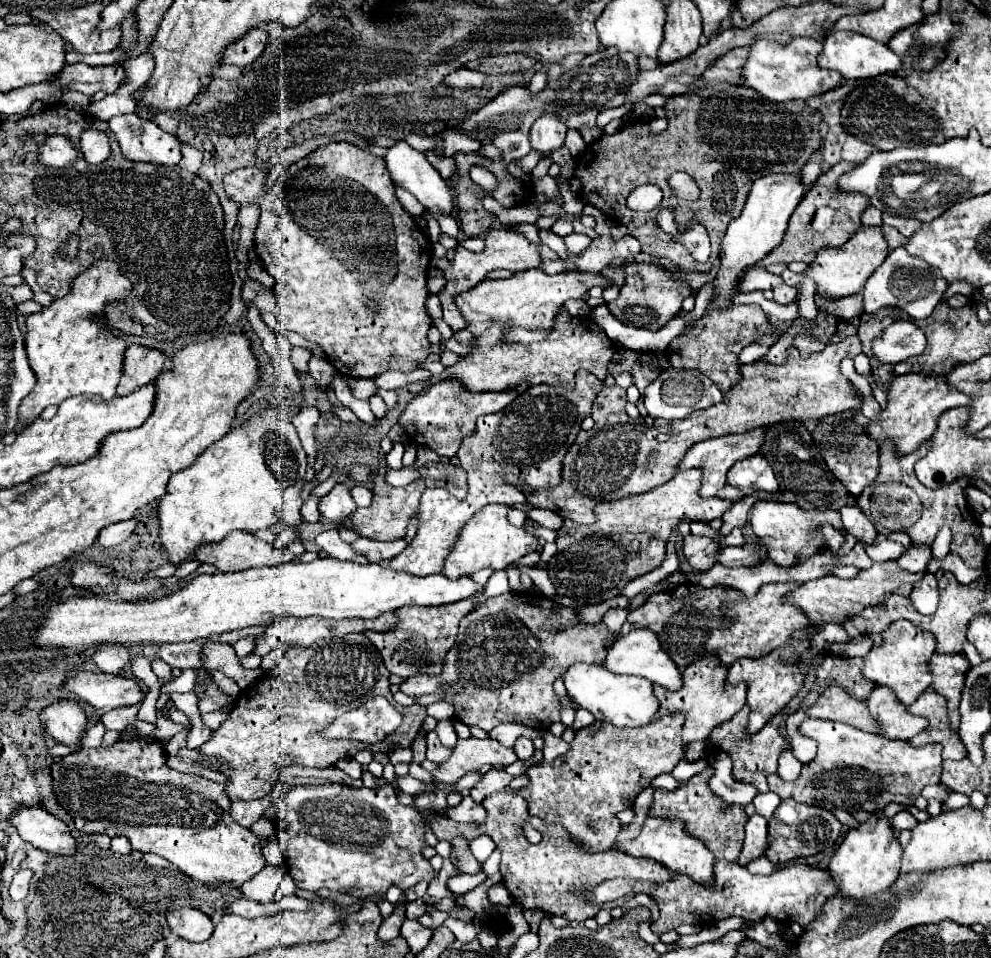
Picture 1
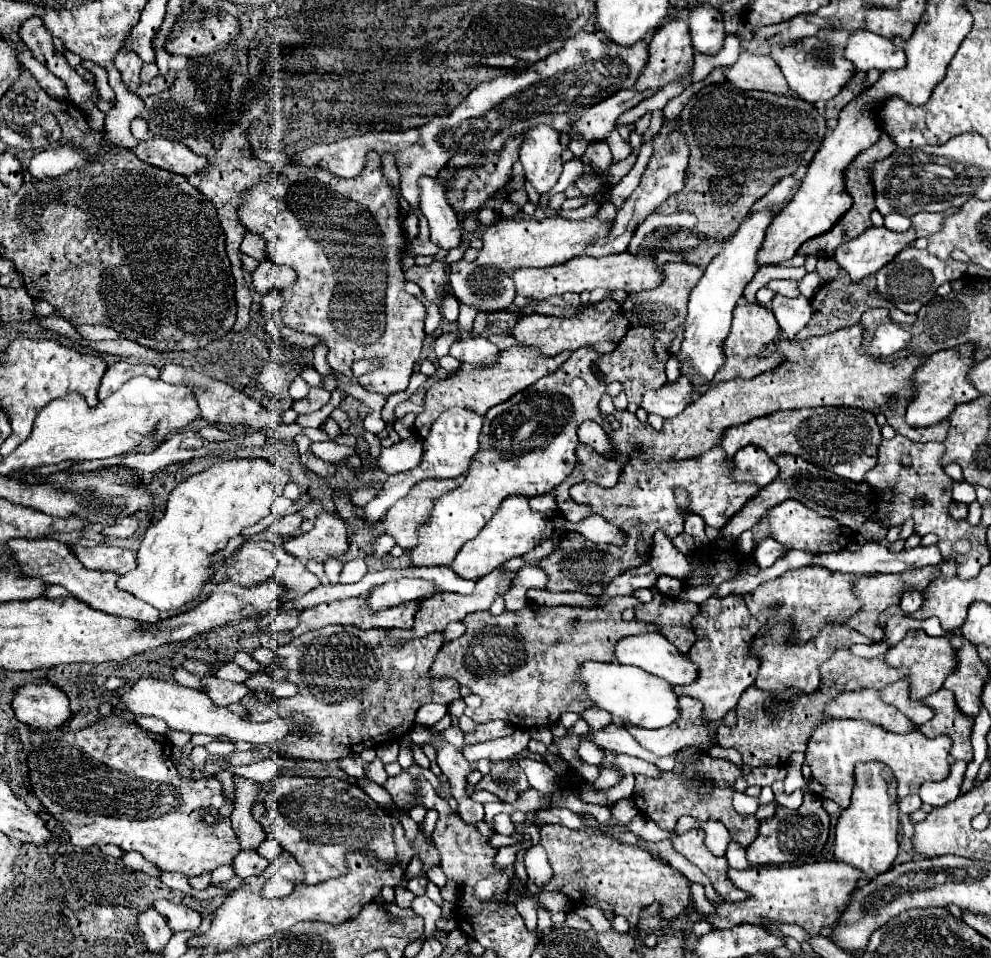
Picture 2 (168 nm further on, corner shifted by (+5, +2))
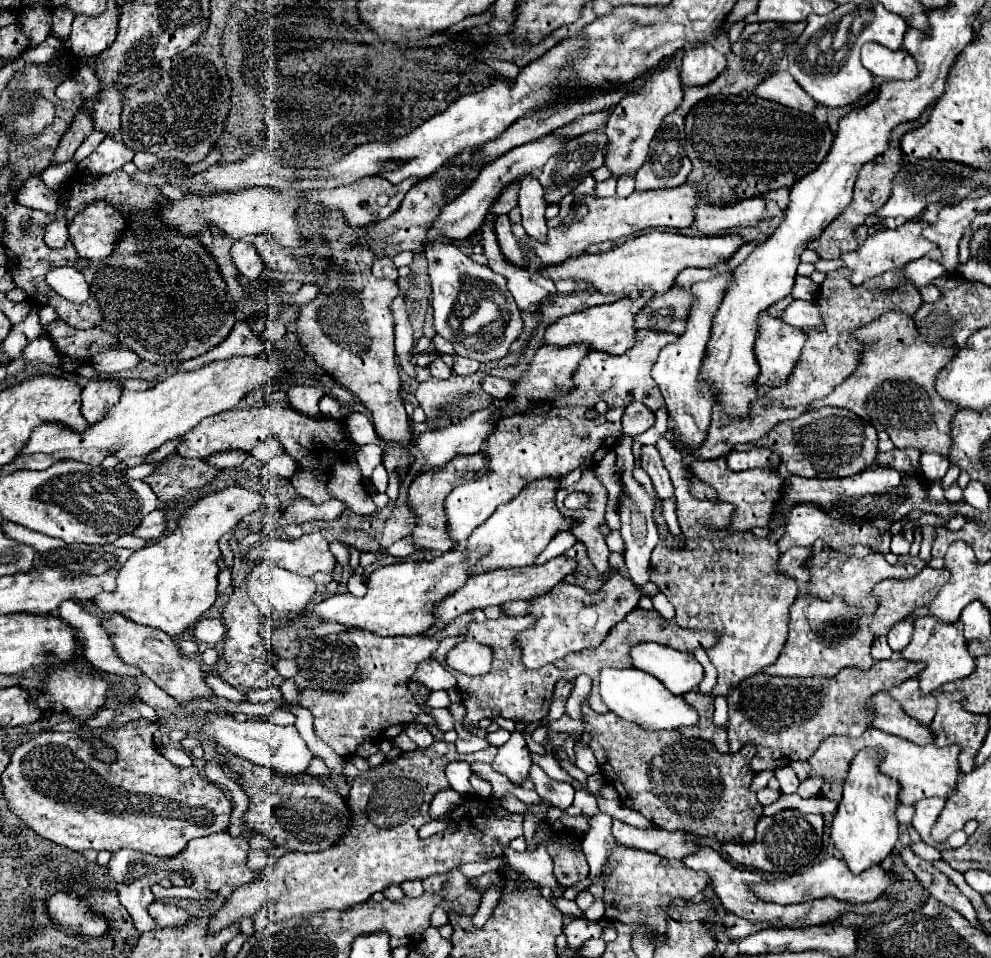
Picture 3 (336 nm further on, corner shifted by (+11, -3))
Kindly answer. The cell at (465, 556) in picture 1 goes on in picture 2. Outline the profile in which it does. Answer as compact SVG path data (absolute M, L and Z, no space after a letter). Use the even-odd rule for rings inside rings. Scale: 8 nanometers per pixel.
M510 496L510 498L506 498L500 504L500 508L490 518L490 522L480 530L480 534L476 538L468 540L460 548L460 552L456 554L456 558L454 558L454 562L452 562L450 568L460 578L478 580L484 574L490 574L492 570L500 568L506 560L530 552L542 540L550 538L552 532L554 532L554 528L552 528L552 520L550 518L546 518L540 512L532 512L530 506L528 506L528 500L524 496Z

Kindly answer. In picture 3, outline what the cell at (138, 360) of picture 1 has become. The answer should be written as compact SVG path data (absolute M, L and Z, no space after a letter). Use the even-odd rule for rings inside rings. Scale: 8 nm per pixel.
M112 379L86 383L82 389L82 407L80 407L84 419L90 425L104 419L104 415L108 413L108 407L114 407L120 401L120 391L122 391L122 385Z

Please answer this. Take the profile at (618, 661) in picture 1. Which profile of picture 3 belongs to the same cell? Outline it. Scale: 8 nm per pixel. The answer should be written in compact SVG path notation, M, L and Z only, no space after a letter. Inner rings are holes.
M640 643L632 647L634 667L654 675L674 695L684 695L700 685L704 679L702 665L692 653L674 651L660 643Z

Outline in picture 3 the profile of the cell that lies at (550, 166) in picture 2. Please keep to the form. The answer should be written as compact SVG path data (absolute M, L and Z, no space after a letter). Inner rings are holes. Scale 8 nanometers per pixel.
M528 175L520 183L520 211L522 211L522 227L530 239L544 239L548 233L544 211L544 187L534 175Z

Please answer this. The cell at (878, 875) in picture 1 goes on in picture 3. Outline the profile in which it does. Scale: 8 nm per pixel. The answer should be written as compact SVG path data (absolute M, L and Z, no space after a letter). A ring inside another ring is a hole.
M864 749L852 759L850 773L844 783L844 797L838 805L832 823L834 845L840 857L846 861L848 869L856 875L872 865L882 863L892 853L894 843L898 839L896 807L900 803L898 801L900 783L878 771L878 765L880 765L880 751Z

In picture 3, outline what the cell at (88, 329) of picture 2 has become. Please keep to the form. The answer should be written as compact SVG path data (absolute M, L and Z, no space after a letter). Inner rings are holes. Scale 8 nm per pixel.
M122 347L118 349L108 349L98 353L92 359L92 365L102 371L102 373L120 373L120 371L128 371L132 367L136 367L140 363L140 357L136 357L132 351L126 351Z

